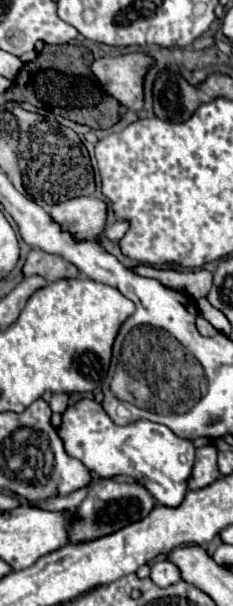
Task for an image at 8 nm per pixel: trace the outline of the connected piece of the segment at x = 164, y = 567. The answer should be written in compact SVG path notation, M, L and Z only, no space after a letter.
M158 560L152 564L152 572L150 572L150 578L156 586L160 588L166 588L170 584L176 584L180 580L180 574L176 570L176 566L172 562L166 562L166 560Z

